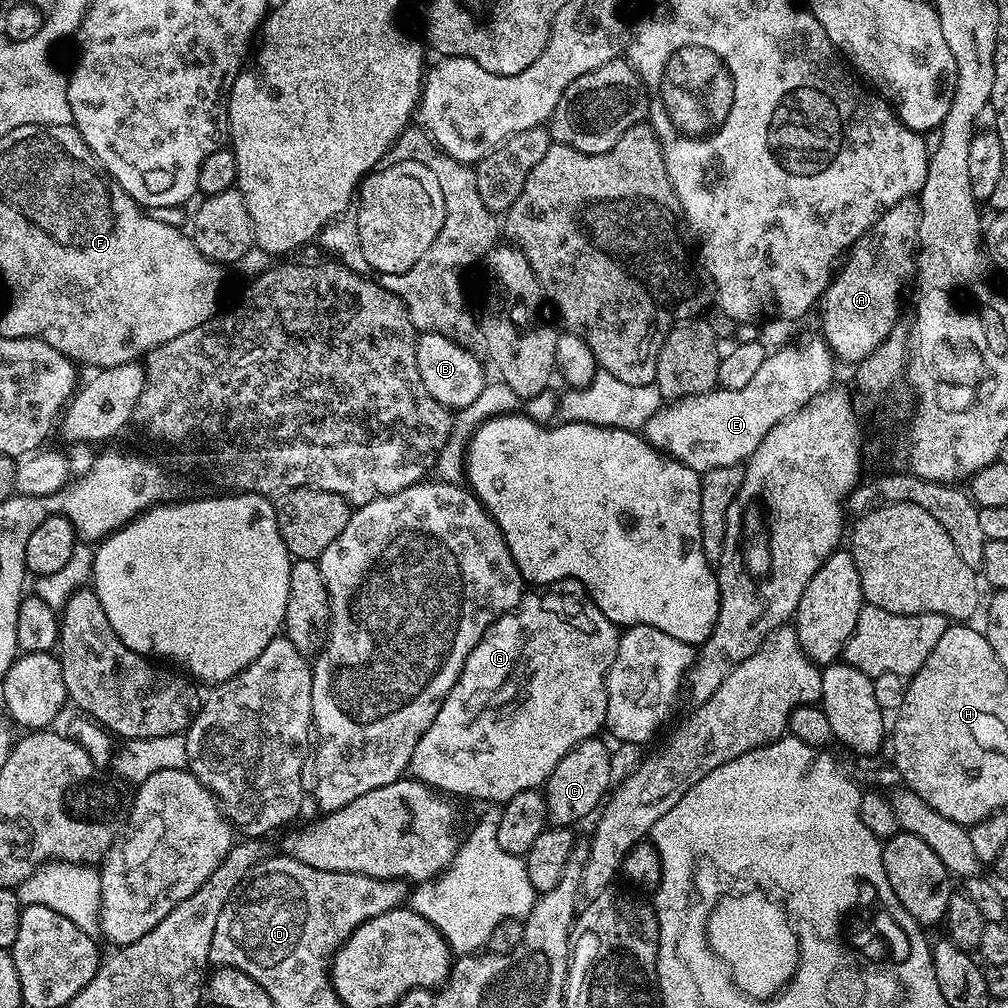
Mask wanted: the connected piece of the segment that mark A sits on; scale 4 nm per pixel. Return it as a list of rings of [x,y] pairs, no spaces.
[[[916,202],[895,203],[890,211],[881,215],[880,221],[872,225],[870,231],[862,239],[851,245],[847,253],[848,261],[840,273],[835,273],[824,295],[818,301],[820,324],[824,327],[822,339],[832,350],[837,361],[845,360],[852,366],[874,354],[884,342],[894,326],[901,319],[900,295],[904,287],[913,283],[916,274],[916,254],[920,239],[918,226],[920,225],[920,205]]]

